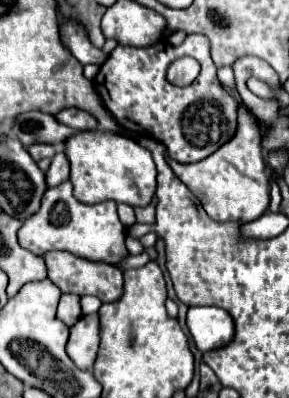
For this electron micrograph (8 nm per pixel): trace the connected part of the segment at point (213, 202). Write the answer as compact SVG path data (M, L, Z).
M240 108L238 114L240 122L236 136L228 144L218 148L212 156L192 164L172 162L168 158L168 164L174 170L174 174L192 190L192 194L202 202L206 214L216 222L250 222L262 216L270 204L270 176L266 174L258 122L246 108Z

